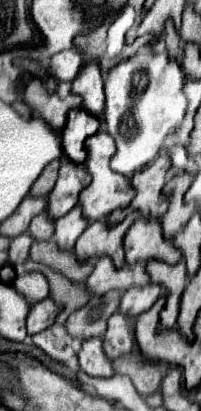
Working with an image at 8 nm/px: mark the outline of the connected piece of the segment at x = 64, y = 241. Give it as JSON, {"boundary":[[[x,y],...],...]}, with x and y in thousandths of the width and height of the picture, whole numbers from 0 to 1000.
{"boundary":[[[373,501],[343,521],[274,535],[264,584],[284,589],[284,599],[303,599],[303,608],[363,608],[383,579],[423,564],[433,550],[443,540],[403,526],[403,506]]]}

